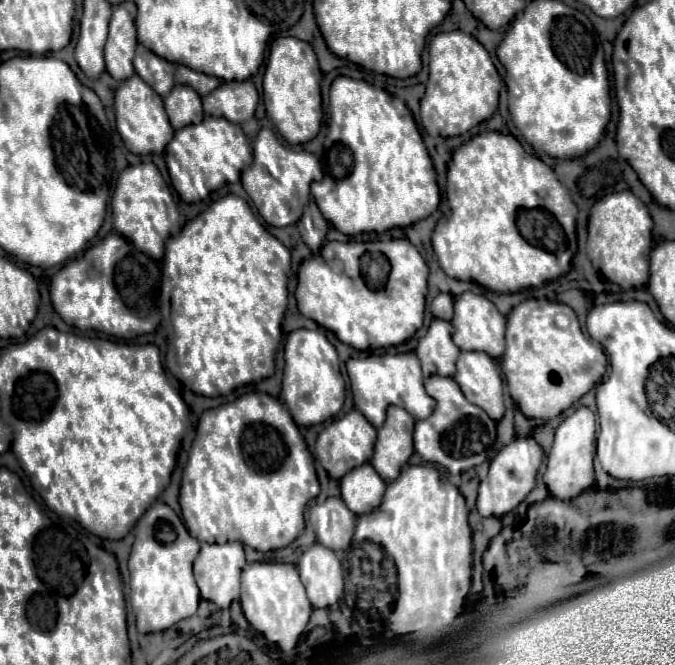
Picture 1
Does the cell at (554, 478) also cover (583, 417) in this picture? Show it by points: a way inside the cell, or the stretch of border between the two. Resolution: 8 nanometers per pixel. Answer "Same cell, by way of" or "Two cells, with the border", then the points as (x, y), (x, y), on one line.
Same cell, by way of (567, 468), (579, 439)

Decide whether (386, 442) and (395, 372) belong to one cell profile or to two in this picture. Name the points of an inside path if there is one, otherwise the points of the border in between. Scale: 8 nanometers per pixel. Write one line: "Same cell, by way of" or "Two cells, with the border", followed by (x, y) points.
Two cells, with the border (376, 429), (380, 429), (383, 426), (383, 423), (386, 421), (387, 409), (391, 405), (403, 407), (403, 409), (406, 409), (416, 420)

